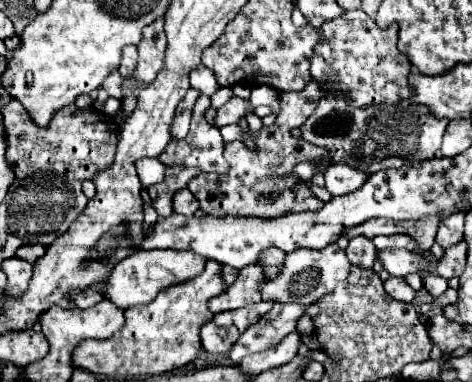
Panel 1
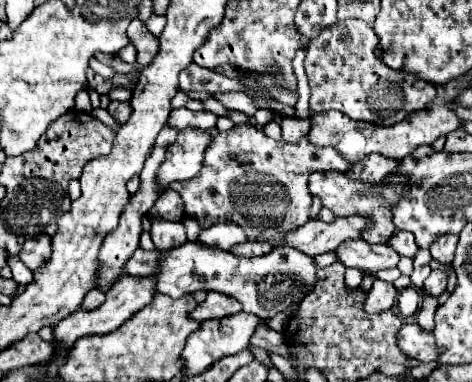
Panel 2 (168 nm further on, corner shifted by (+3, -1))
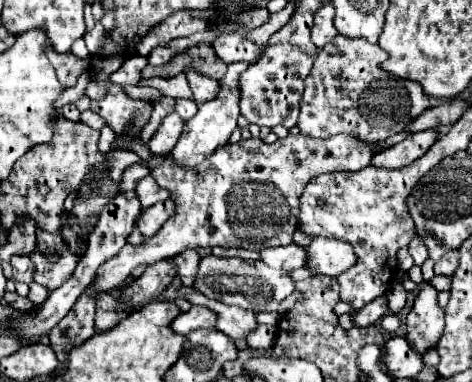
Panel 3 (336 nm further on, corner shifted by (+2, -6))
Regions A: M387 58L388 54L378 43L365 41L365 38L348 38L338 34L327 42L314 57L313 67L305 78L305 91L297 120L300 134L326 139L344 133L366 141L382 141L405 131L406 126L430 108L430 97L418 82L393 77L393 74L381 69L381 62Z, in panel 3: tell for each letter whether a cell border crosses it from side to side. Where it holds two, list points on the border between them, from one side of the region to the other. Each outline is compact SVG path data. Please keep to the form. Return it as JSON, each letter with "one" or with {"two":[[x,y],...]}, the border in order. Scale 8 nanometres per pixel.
{"A":"one"}

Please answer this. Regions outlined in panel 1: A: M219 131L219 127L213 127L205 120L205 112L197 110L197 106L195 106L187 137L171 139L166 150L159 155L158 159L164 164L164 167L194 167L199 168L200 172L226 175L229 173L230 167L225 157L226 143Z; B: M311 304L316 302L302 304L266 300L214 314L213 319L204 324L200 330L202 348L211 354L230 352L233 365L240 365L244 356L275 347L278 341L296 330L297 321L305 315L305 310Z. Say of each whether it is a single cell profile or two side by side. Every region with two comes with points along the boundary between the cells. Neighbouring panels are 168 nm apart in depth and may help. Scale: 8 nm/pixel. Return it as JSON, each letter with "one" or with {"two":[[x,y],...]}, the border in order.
{"A":"one","B":{"two":[[276,301],[268,311],[238,336],[230,347],[230,351]]}}

